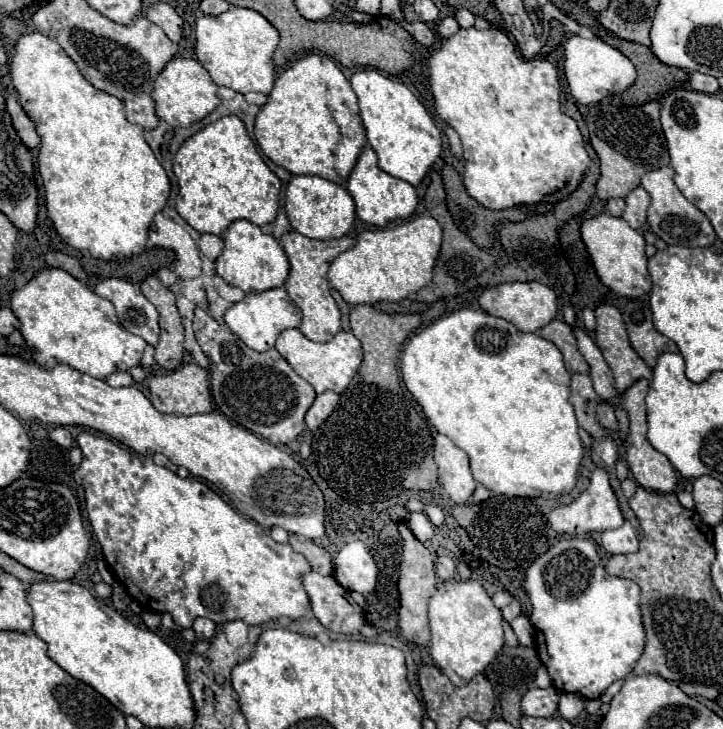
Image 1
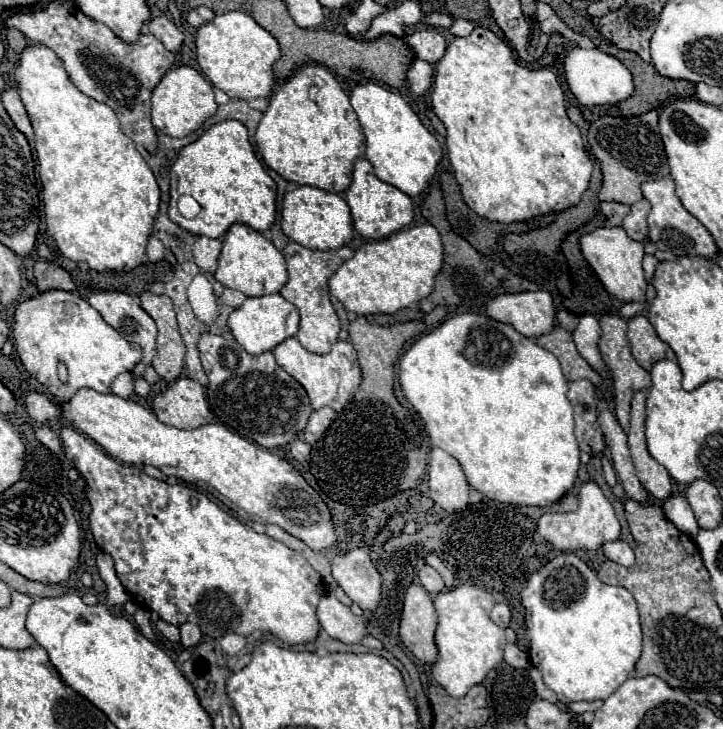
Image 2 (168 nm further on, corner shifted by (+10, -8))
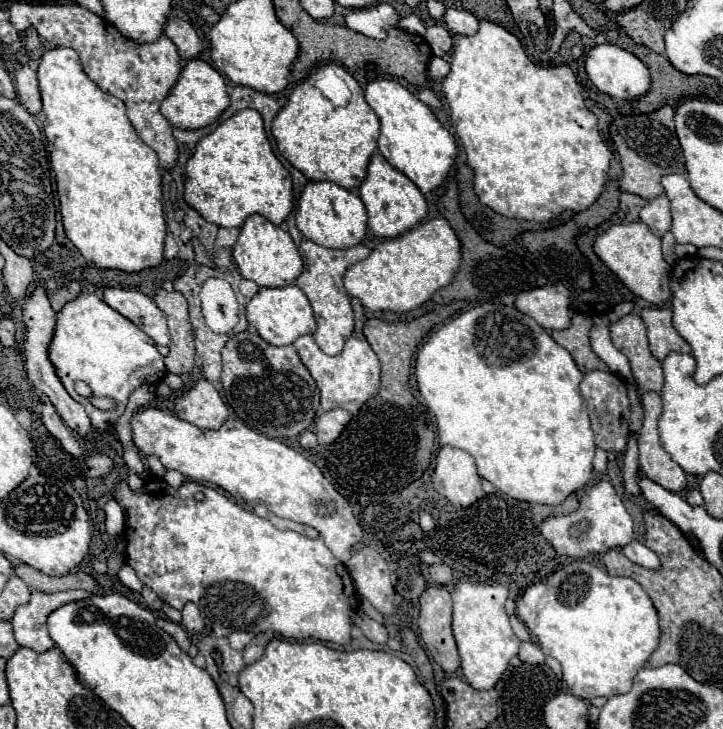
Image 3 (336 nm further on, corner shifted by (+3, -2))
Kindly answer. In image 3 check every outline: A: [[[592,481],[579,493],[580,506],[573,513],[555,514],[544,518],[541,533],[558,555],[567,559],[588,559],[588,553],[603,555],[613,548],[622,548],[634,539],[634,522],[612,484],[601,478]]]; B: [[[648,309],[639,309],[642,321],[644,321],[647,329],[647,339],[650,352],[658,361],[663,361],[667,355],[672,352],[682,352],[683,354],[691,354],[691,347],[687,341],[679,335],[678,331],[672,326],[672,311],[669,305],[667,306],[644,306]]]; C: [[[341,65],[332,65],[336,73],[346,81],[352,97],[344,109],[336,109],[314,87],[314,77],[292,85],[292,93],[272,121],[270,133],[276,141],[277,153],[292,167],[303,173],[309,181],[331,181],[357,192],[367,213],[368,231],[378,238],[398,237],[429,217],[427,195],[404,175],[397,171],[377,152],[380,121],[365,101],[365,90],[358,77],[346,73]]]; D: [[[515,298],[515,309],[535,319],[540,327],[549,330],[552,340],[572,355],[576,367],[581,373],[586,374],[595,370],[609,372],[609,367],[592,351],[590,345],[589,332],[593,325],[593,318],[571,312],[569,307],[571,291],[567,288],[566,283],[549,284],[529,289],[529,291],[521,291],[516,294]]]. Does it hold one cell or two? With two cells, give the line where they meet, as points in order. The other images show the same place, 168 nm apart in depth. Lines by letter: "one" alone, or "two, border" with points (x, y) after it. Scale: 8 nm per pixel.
A: one
B: one
C: two, border (376, 152), (369, 159), (366, 165), (366, 174), (356, 190)
D: two, border (572, 313), (570, 315), (570, 323), (566, 328), (549, 330)

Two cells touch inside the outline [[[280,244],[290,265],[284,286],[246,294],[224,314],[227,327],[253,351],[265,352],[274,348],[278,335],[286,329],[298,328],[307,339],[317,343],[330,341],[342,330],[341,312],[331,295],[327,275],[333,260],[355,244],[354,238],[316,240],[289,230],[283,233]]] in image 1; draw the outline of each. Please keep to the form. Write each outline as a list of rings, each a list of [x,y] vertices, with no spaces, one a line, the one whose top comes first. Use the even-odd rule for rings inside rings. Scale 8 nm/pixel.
[[[289,230],[283,233],[280,244],[290,265],[284,289],[289,299],[301,310],[302,320],[298,329],[310,341],[326,343],[342,330],[341,312],[331,295],[327,278],[328,269],[337,256],[355,244],[354,238],[343,236],[336,239],[316,240]]]
[[[284,286],[246,294],[244,299],[225,311],[224,318],[232,333],[242,339],[247,347],[260,352],[274,348],[278,335],[286,329],[299,328],[302,320],[301,310],[289,299]]]

